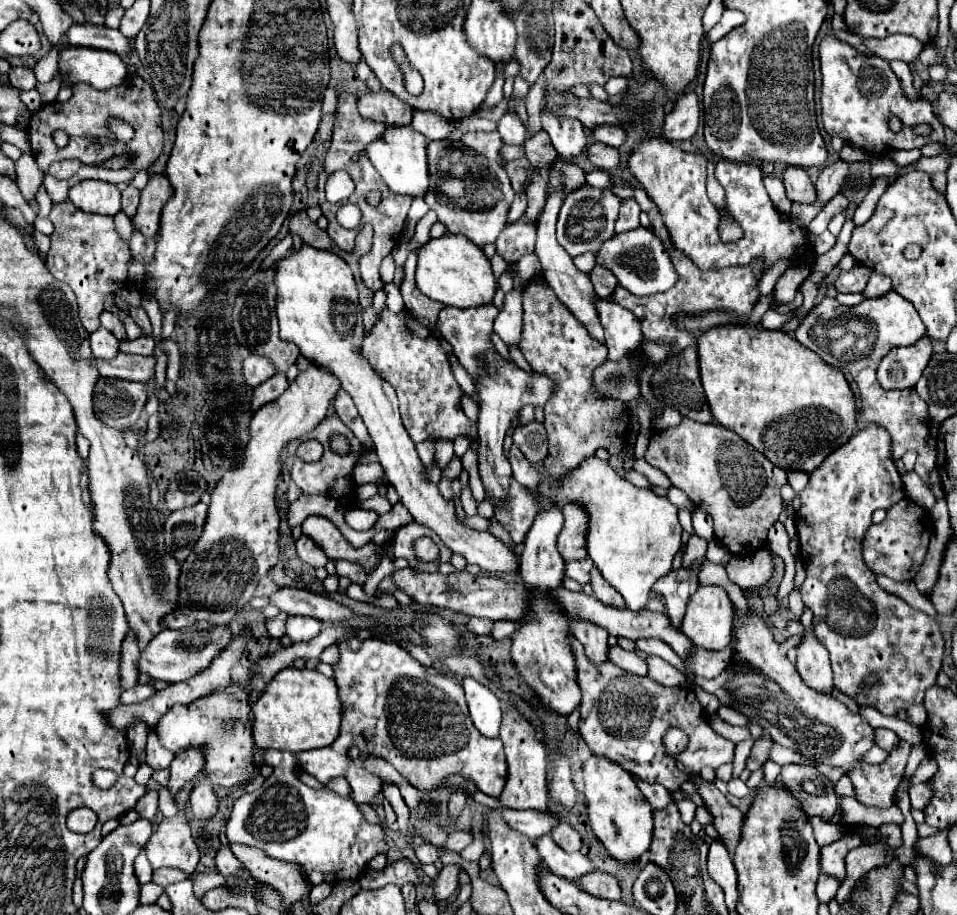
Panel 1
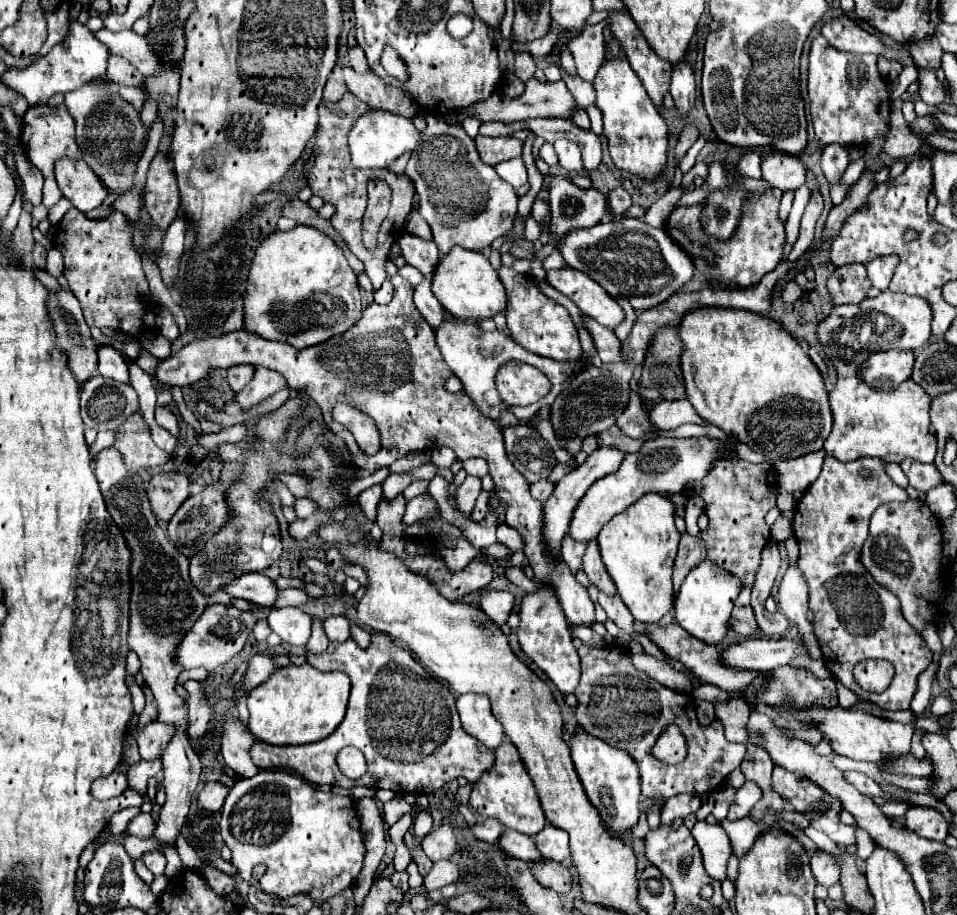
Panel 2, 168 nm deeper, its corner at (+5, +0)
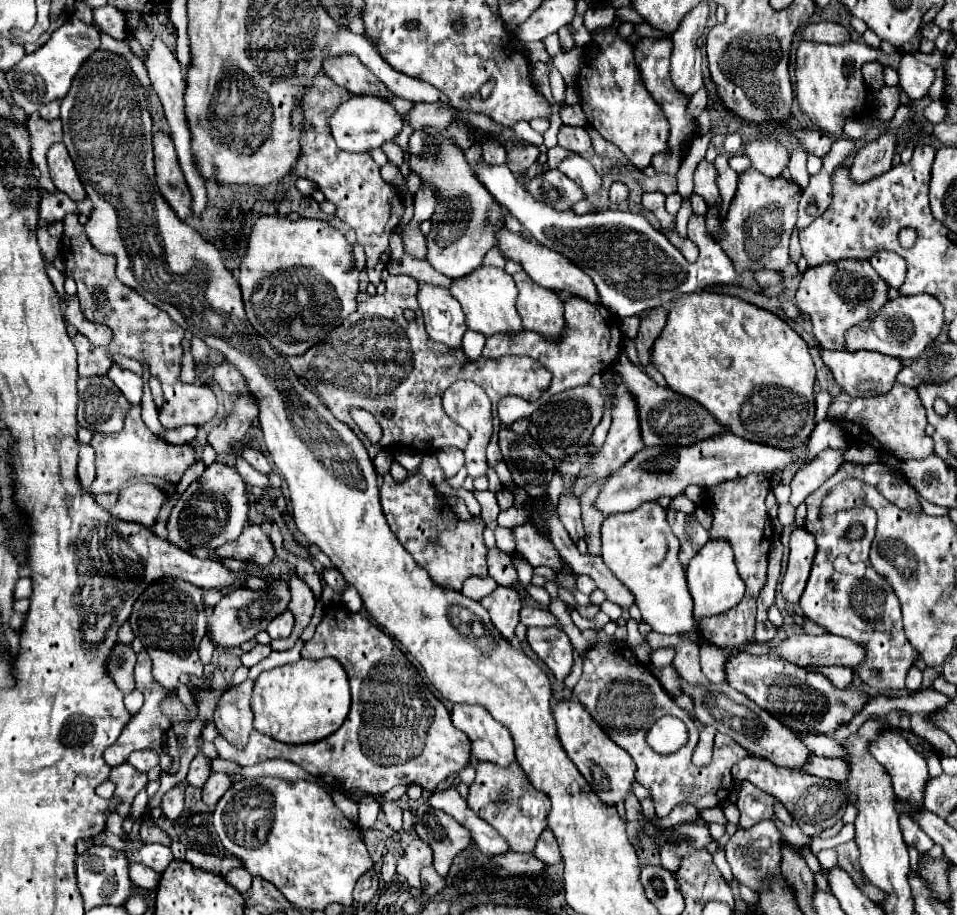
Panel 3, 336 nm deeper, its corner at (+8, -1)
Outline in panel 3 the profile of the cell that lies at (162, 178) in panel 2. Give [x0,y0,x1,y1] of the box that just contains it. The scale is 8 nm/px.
[153,130,191,220]

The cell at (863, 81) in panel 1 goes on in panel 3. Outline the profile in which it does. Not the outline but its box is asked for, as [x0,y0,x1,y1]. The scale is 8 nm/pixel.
[795,40,877,136]

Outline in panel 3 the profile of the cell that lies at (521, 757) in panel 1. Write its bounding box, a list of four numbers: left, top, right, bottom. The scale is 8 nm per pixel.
[467,762,549,852]

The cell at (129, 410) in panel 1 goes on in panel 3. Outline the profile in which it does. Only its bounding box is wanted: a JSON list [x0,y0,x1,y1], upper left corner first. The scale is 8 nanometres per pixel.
[77,376,129,432]

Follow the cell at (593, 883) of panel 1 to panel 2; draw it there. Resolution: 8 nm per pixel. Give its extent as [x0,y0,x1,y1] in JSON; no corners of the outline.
[530,861,574,895]

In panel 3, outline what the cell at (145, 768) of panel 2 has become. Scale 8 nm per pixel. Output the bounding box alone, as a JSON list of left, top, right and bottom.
[109,764,149,816]

